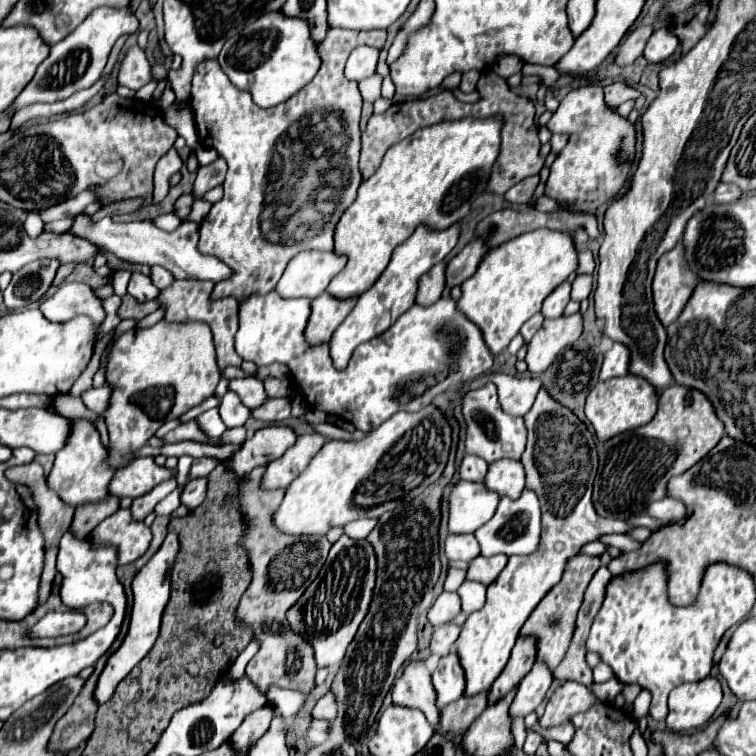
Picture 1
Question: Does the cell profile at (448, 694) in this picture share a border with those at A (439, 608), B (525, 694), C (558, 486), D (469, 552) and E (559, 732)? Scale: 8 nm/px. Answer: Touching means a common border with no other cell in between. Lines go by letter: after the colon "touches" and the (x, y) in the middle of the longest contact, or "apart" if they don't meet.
A: apart
B: apart
C: touches (463, 671)
D: apart
E: apart

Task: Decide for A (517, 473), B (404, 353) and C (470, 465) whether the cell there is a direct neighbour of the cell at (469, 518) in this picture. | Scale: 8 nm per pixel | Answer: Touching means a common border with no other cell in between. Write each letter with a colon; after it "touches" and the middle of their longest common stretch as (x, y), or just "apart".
A: touches (491, 489)
B: apart
C: touches (471, 481)

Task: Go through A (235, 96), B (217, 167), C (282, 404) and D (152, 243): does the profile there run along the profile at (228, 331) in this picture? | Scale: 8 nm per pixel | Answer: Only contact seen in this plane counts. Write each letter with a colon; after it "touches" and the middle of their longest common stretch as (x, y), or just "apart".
A: touches (222, 297)
B: apart
C: apart
D: touches (196, 278)

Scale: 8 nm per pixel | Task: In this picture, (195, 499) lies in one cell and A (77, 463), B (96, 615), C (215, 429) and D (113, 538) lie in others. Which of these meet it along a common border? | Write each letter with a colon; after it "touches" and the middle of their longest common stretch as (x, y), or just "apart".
A: apart
B: apart
C: apart
D: apart

